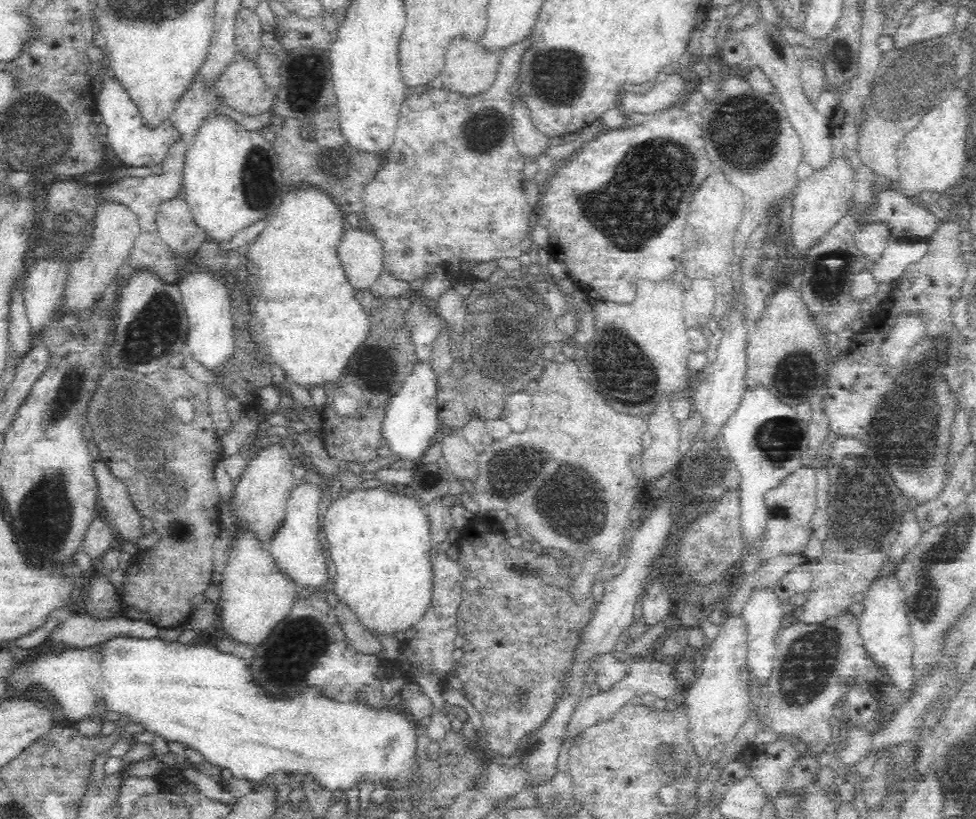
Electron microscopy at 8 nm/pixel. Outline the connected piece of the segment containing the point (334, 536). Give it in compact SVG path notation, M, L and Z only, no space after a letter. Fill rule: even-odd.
M387 485L367 490L352 489L346 496L323 506L324 536L336 567L333 595L348 602L360 622L374 634L387 635L406 630L426 612L431 601L434 586L431 523L425 507L416 497L407 487Z

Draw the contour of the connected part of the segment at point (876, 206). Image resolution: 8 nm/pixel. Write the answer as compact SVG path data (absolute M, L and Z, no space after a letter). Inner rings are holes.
M881 184L872 186L873 195L869 202L869 207L861 214L856 216L858 228L870 224L881 224L887 228L888 238L895 237L896 239L911 239L920 238L927 239L932 235L938 224L937 217L927 209L925 204L916 197L910 197L906 193L900 191L900 188L886 187Z

